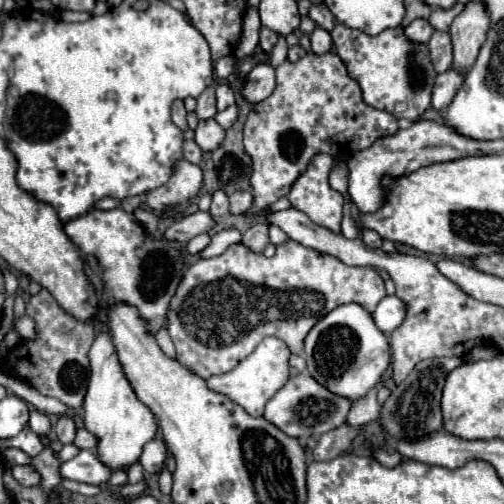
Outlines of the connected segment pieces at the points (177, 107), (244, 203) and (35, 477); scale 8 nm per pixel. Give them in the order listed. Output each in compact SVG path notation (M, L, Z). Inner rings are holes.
M175 101L173 107L171 107L171 119L173 119L173 123L175 123L181 131L187 129L185 117L187 117L187 111L185 111L185 107L183 107L183 101Z
M239 189L229 197L229 213L231 215L243 215L251 207L251 203L253 203L251 191Z
M13 467L13 477L25 485L25 487L33 487L33 485L39 485L39 473L33 469L33 467Z

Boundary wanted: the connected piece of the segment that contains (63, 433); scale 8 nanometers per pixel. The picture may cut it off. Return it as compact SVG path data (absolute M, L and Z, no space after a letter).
M69 415L59 417L59 421L57 421L57 425L55 425L55 433L57 433L57 439L59 439L63 445L73 441L75 431L77 431L77 427L75 427L73 417L69 417Z

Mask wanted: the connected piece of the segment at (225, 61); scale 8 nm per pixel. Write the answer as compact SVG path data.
M227 55L223 59L215 61L215 75L225 81L231 73L233 73L233 65L235 65L235 55Z

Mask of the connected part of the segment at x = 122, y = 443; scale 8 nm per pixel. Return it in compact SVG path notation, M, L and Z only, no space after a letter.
M101 325L101 331L91 345L89 359L91 379L87 395L83 399L83 425L91 435L97 437L95 455L99 457L99 461L107 465L111 471L121 471L131 463L139 461L145 443L151 441L157 433L157 421L155 415L137 399L127 377L123 375L115 347L111 343L111 335L107 333L105 325Z

